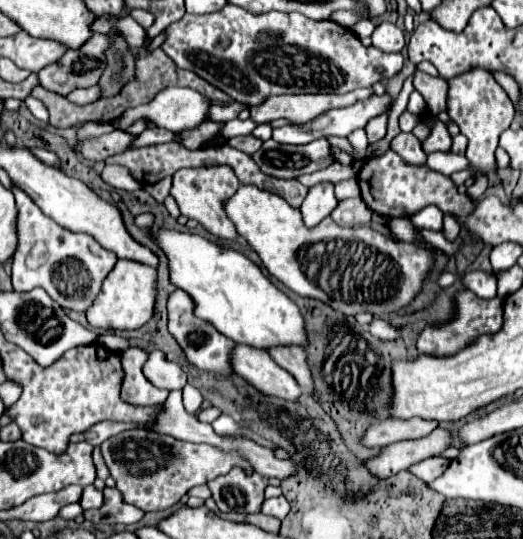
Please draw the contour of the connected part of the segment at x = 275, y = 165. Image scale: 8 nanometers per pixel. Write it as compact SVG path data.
M325 138L303 146L289 146L267 140L251 158L261 172L275 178L297 178L301 174L311 174L337 162L331 152L331 144Z

